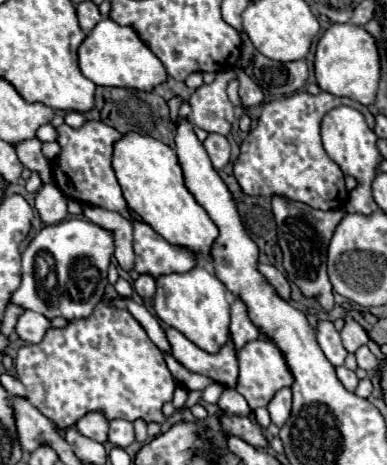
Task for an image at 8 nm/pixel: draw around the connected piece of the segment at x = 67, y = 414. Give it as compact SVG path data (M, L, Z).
M114 285L106 287L106 295L94 307L92 315L80 321L70 321L62 329L48 329L40 343L26 343L20 347L16 357L16 373L22 385L26 387L26 399L52 421L56 429L72 427L86 413L98 411L108 421L112 419L128 419L134 423L136 419L144 419L146 423L164 423L166 417L162 413L162 405L172 401L176 381L166 367L162 351L150 341L144 327L130 315L128 309L118 309L112 305L114 299L122 299Z

